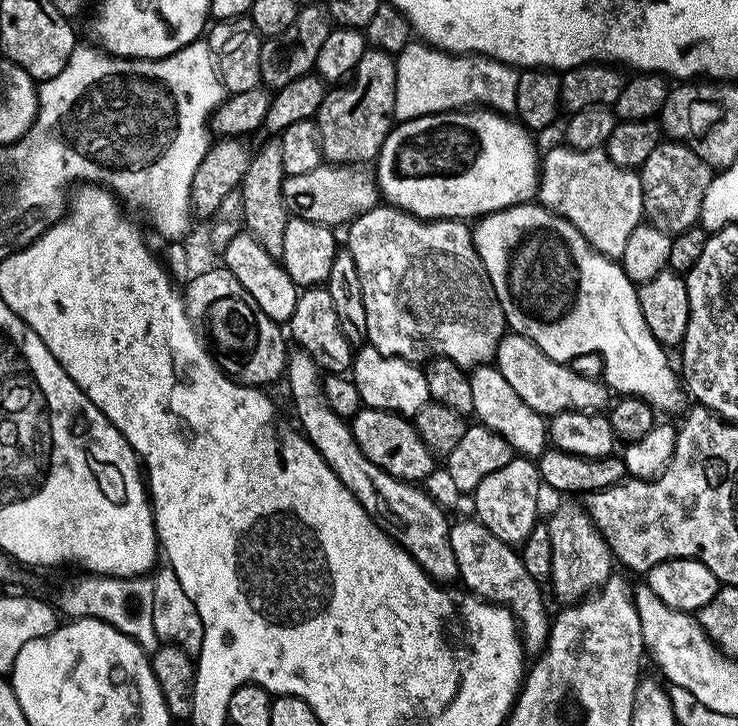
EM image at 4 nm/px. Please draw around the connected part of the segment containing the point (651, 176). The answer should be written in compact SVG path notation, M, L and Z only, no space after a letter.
M661 139L638 171L644 191L644 215L651 223L669 234L685 232L699 225L702 198L714 172L706 162L702 162L702 158L698 158L698 154L694 154L694 150L677 140Z

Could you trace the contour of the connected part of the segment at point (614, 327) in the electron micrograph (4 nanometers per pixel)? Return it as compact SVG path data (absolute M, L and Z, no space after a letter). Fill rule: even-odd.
M538 202L515 204L513 208L503 208L501 212L490 212L487 216L479 217L472 228L472 241L476 247L478 258L484 267L484 275L488 277L488 284L492 288L493 294L496 295L496 301L502 306L504 323L515 335L527 336L546 355L561 362L576 362L572 360L578 359L579 356L600 356L601 362L604 363L603 383L613 393L620 396L640 396L651 408L655 408L657 413L664 414L664 412L676 411L679 413L685 407L686 392L682 387L681 377L678 375L677 369L675 372L668 365L669 353L664 345L657 342L654 334L650 334L650 326L646 326L646 318L642 318L642 310L638 302L637 285L633 284L630 278L626 278L626 274L620 269L619 263L613 257L603 256L601 252L594 250L590 246L590 242L586 242L586 238L582 238L582 234L578 234L576 227L567 218L554 214L548 208L543 208Z

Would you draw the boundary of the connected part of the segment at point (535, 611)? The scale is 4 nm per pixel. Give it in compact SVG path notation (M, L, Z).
M475 518L455 521L452 524L450 546L454 546L454 558L458 558L459 579L464 580L463 587L473 596L478 596L490 604L502 604L511 608L512 615L516 617L516 623L520 629L520 638L525 653L539 654L543 652L545 644L548 643L550 616L544 613L544 596L540 593L541 585L534 578L530 578L526 566L522 566L519 551L513 545L502 542L502 538L490 534L490 530L486 530L486 526Z

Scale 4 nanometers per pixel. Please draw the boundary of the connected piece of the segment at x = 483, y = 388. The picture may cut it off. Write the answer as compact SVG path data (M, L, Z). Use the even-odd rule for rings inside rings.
M486 363L471 369L468 381L474 394L474 416L479 423L494 430L494 434L502 434L502 438L510 442L513 453L521 457L539 458L546 451L550 441L545 417L538 415L533 408L526 406L526 402L522 402L522 398L518 398L514 386L502 378L495 366Z

